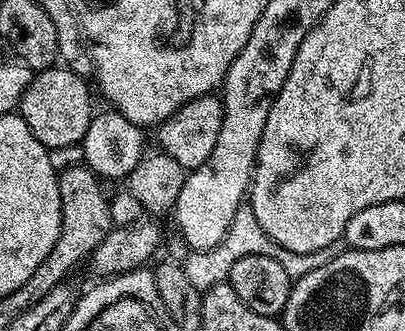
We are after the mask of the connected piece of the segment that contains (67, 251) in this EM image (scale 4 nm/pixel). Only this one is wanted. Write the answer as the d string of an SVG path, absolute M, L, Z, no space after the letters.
M73 164L63 169L58 178L58 223L60 234L54 249L42 260L42 264L34 270L30 279L18 288L22 292L24 309L28 310L46 296L54 286L63 283L70 270L80 261L89 257L107 238L114 225L110 218L109 197L103 192L101 181L91 168L82 164Z

